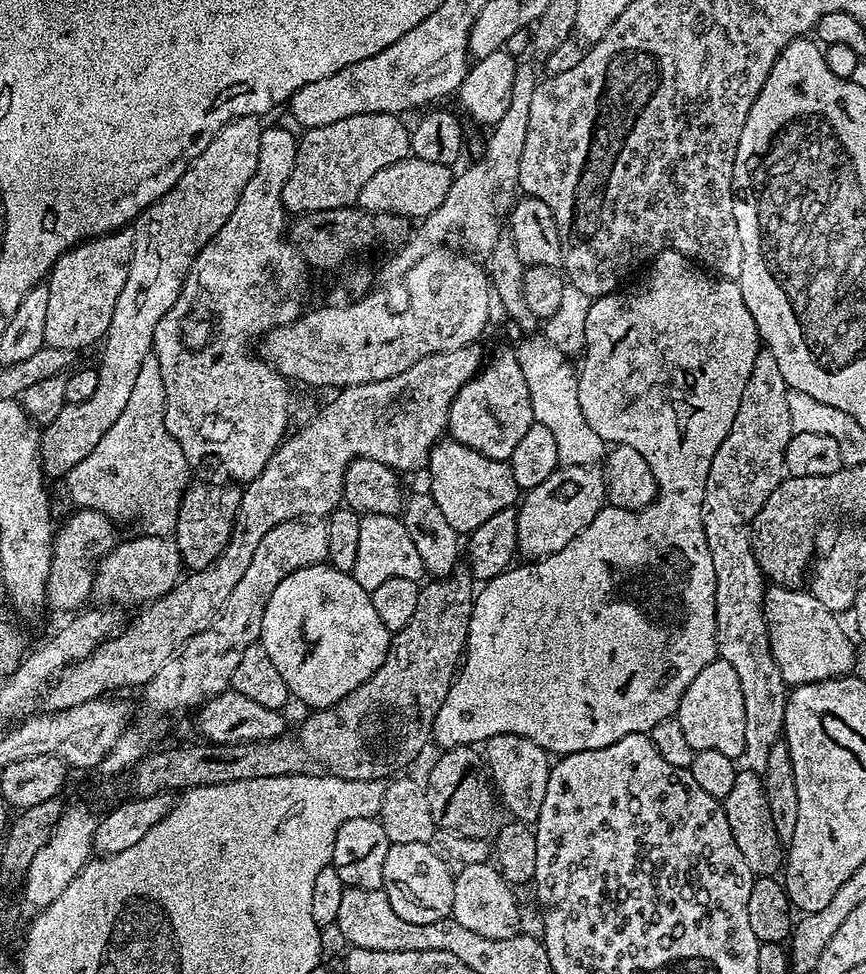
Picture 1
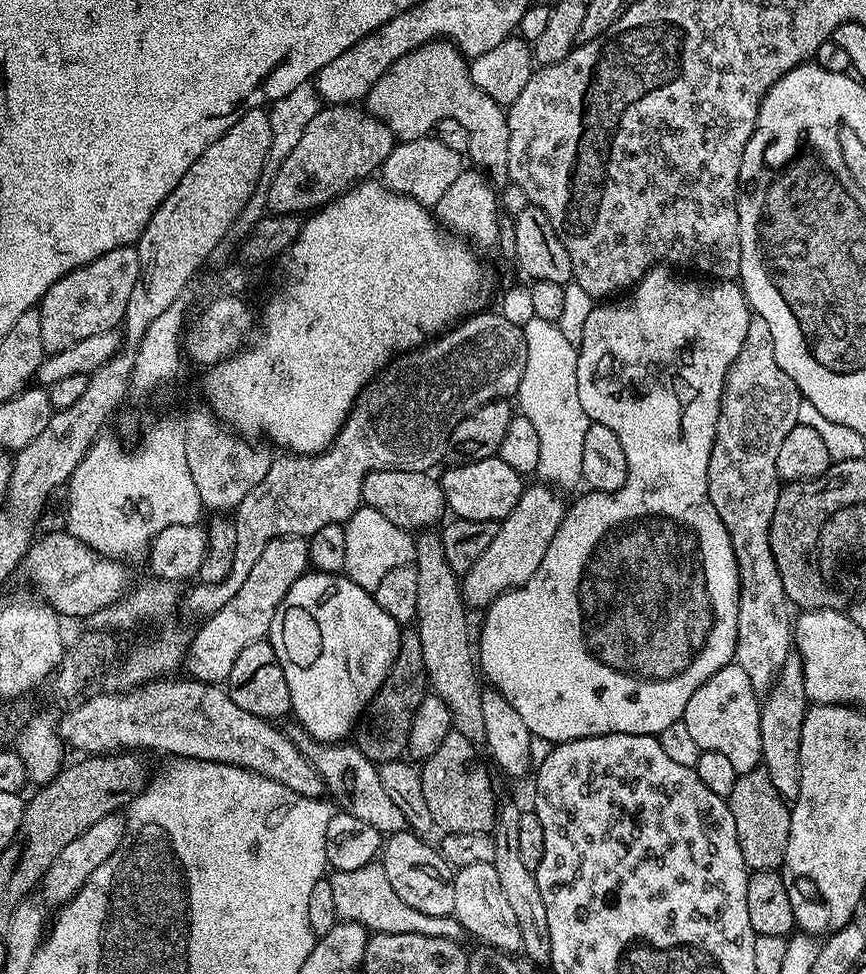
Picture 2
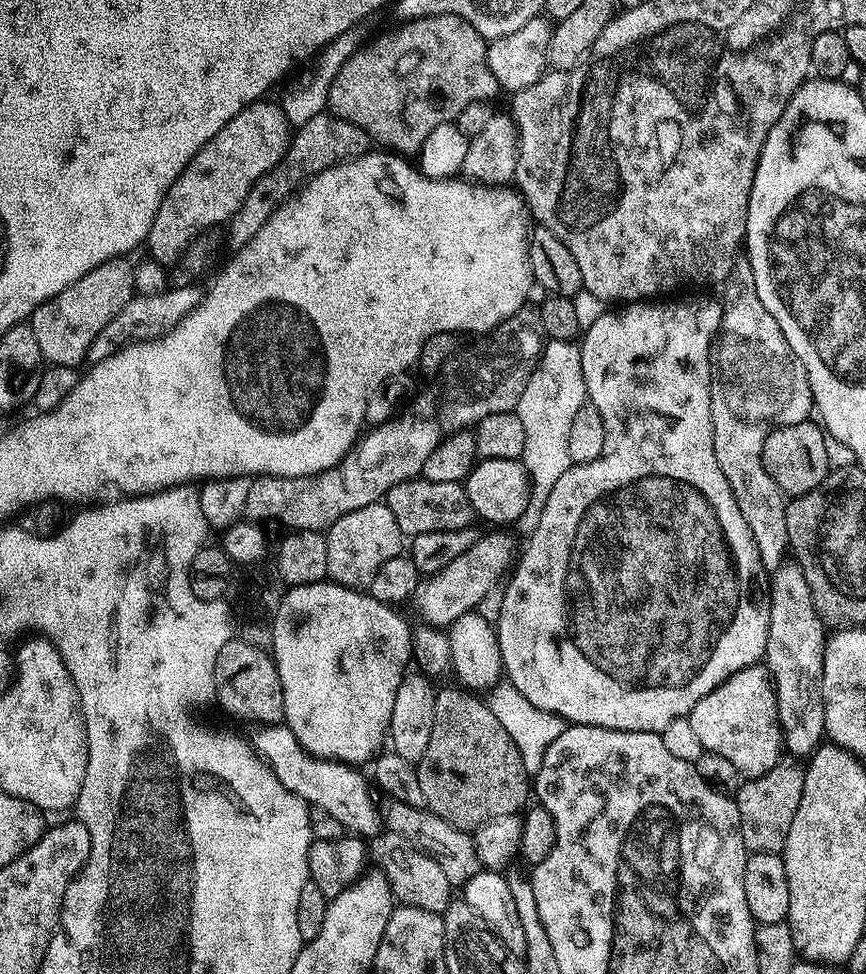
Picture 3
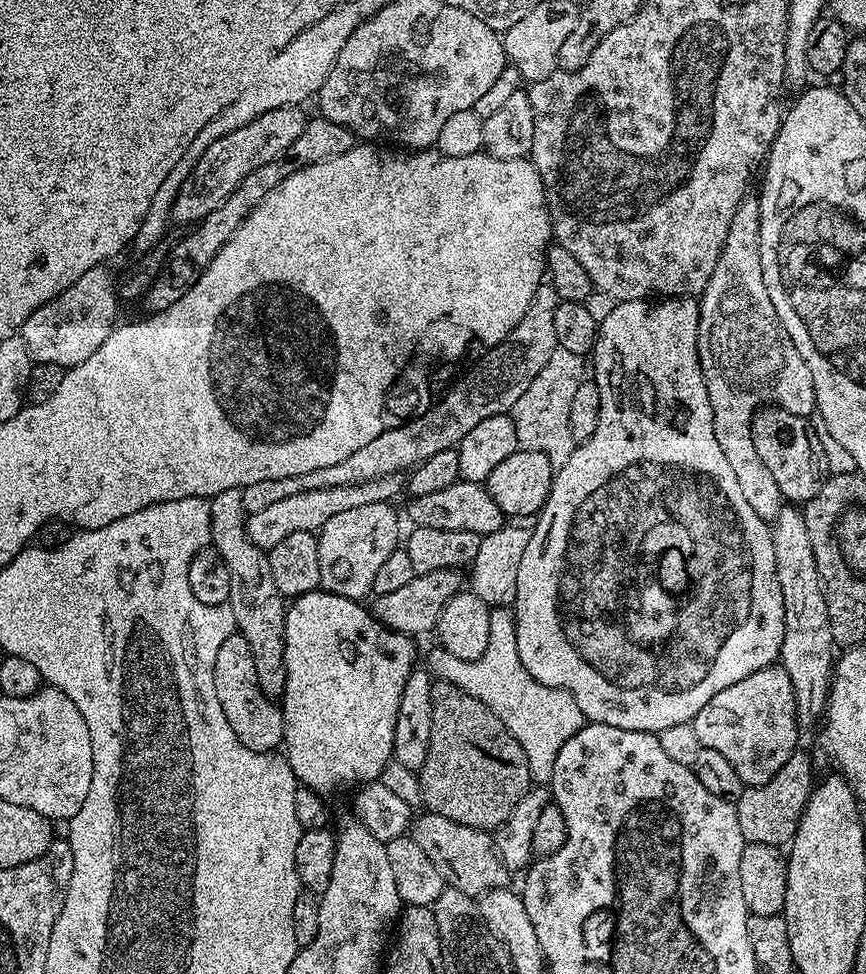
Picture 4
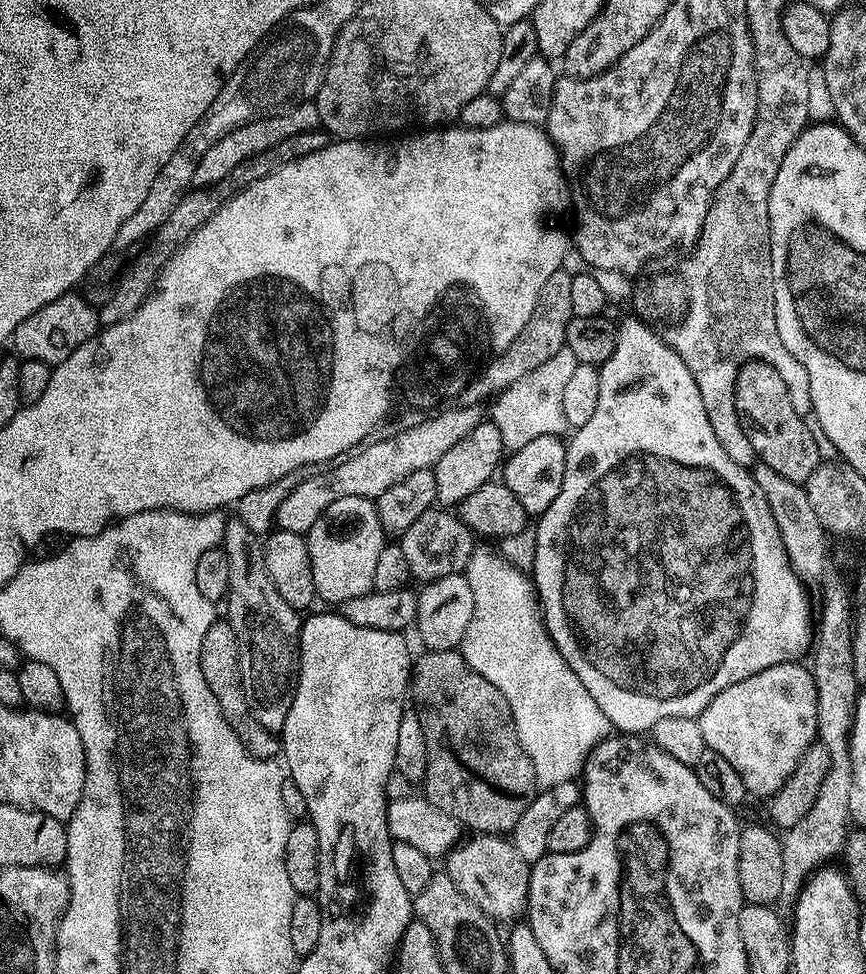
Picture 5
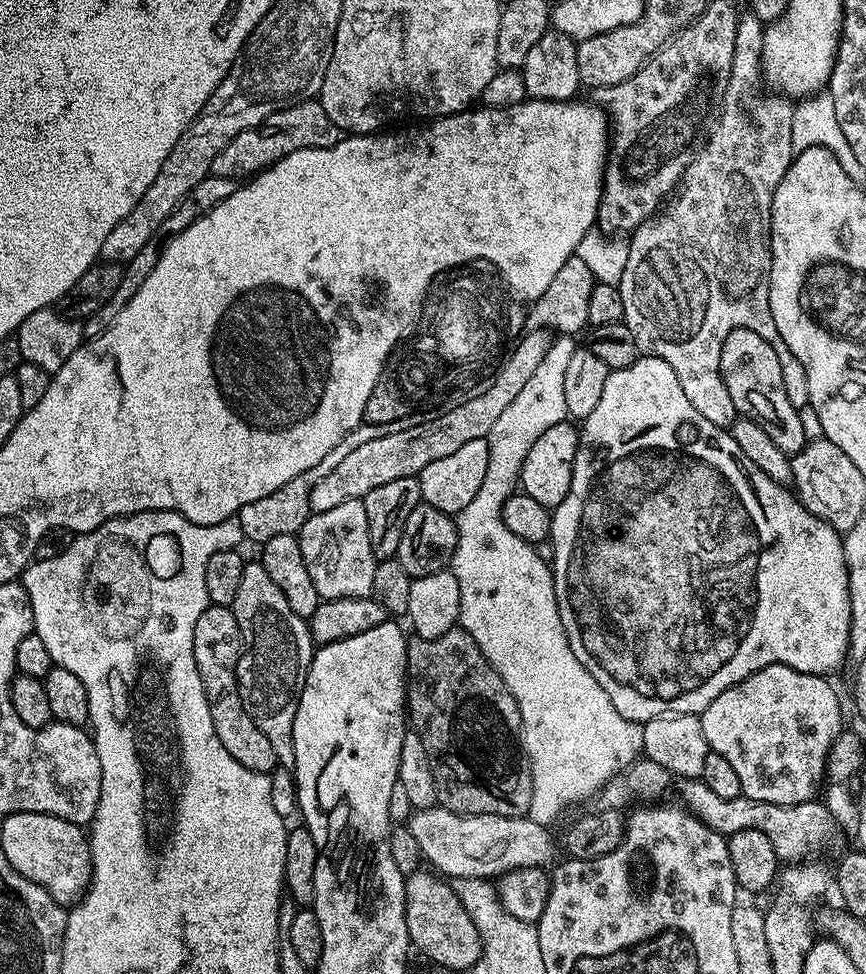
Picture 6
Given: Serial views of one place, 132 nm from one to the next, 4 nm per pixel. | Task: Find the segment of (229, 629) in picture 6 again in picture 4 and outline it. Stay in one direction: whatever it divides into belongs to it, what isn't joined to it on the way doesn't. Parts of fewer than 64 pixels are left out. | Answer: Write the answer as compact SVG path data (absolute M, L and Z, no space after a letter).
M233 634L218 646L218 658L214 658L214 690L216 703L222 706L230 730L246 746L255 752L276 752L284 743L284 710L273 697L262 694L258 686L258 674L254 674L254 654L246 646L246 638Z

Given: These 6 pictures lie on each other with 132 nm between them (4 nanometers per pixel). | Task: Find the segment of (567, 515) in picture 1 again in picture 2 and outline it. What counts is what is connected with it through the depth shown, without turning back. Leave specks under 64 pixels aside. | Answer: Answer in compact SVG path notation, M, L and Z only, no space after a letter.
M536 482L533 488L532 485L525 487L524 493L518 498L518 506L510 510L505 520L499 521L500 529L498 534L494 534L494 542L490 542L482 558L478 558L478 562L474 562L474 566L470 566L470 570L463 573L460 595L469 609L487 609L488 605L494 603L503 592L509 592L511 588L518 588L521 584L525 584L534 574L534 570L538 570L542 558L546 558L546 550L558 526L564 521L566 504L563 504L556 495L558 495L557 489L543 482Z

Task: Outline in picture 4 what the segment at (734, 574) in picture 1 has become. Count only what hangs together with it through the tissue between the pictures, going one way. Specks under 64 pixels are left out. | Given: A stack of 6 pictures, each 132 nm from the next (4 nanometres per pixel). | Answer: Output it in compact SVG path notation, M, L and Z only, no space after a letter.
M755 195L745 196L738 206L730 222L726 242L720 251L718 266L714 266L714 274L710 274L710 282L700 293L698 303L700 321L696 349L706 382L706 394L710 394L710 410L714 414L714 434L718 438L718 446L722 446L722 454L726 454L726 462L730 462L730 470L734 470L734 478L738 478L738 486L742 489L746 502L750 502L758 518L771 522L776 519L778 510L782 507L782 497L778 490L778 482L774 482L770 470L762 466L762 458L758 458L754 450L754 442L750 435L752 420L756 417L758 409L767 404L785 408L795 416L811 417L810 414L816 412L816 395L810 366L806 366L802 354L798 354L798 350L790 342L774 310L774 302L770 302L770 294L762 278L760 202Z

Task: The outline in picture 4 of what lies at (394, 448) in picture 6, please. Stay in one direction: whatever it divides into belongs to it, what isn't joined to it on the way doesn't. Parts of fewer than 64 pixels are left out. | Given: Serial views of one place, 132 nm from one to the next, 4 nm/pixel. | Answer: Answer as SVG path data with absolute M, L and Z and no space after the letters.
M399 475L383 476L367 480L361 484L350 486L330 486L326 490L306 490L302 494L290 494L290 498L282 498L266 510L258 510L247 517L248 537L254 546L270 549L278 546L282 538L295 532L319 533L320 527L334 514L342 514L342 510L354 510L354 506L370 506L371 504L386 504L402 492L402 480Z

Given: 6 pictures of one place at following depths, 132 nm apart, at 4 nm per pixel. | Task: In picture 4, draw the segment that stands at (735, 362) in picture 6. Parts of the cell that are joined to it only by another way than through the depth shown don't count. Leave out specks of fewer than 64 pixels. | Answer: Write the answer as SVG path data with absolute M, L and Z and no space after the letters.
M764 406L757 411L756 417L752 420L752 431L750 433L754 442L754 450L758 458L762 458L762 466L770 470L770 475L774 477L774 482L778 482L778 490L785 501L791 502L796 506L807 504L814 494L818 494L822 483L822 457L814 443L813 433L808 433L805 417L795 416L786 411L785 408L775 406Z

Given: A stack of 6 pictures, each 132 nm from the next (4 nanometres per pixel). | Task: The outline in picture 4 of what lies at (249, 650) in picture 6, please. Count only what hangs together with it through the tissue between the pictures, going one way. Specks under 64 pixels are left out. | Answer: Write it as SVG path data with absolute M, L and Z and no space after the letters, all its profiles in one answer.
M241 489L222 490L222 494L208 500L208 505L212 531L211 547L215 548L218 554L222 554L222 562L226 562L226 570L230 570L230 594L227 605L234 614L236 632L242 638L246 638L246 646L250 646L250 654L254 654L254 674L258 674L258 686L262 694L273 698L283 697L286 686L286 600L281 596L278 586L274 586L268 553L265 549L254 546L254 542L250 542Z

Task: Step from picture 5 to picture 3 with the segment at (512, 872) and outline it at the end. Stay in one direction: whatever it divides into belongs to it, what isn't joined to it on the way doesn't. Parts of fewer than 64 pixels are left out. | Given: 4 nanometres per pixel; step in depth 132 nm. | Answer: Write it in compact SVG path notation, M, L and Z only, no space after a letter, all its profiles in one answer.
M391 798L383 802L385 803L382 804L383 827L394 834L402 834L406 842L434 858L434 862L438 862L438 866L442 866L442 871L446 873L446 882L454 886L463 886L473 874L481 871L471 835L465 829L450 826L450 822L438 818L425 807L415 808L406 802L398 802Z

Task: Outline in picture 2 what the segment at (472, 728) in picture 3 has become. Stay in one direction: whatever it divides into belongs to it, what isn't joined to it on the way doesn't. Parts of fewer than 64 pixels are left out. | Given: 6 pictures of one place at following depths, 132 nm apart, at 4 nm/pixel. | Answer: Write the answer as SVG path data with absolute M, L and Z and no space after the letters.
M459 730L449 731L448 736L434 750L434 754L423 761L420 768L422 794L426 794L426 807L430 810L433 825L441 833L474 834L491 833L496 827L498 799L488 777L488 768L476 760L477 745Z

